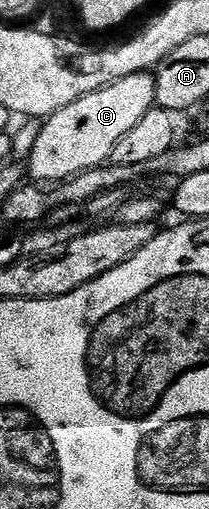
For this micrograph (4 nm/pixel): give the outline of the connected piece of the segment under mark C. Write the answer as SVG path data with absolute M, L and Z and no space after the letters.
M151 71L137 75L125 75L125 79L117 79L105 87L77 99L77 103L69 103L69 107L57 111L42 122L43 130L37 138L37 143L33 146L29 160L30 180L35 183L62 183L70 181L79 173L96 169L98 165L108 164L113 147L117 147L117 142L132 127L137 127L137 123L141 123L141 119L145 119L148 111L154 108L156 108L155 75Z

